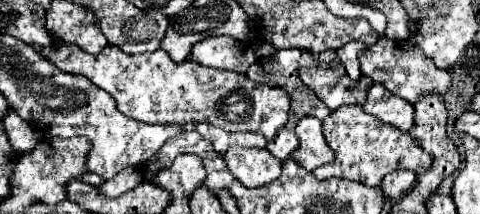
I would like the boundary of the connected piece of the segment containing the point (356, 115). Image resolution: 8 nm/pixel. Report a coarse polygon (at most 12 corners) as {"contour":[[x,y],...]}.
{"contour":[[360,106],[322,122],[336,158],[314,170],[378,186],[394,170],[428,170],[410,132]]}

